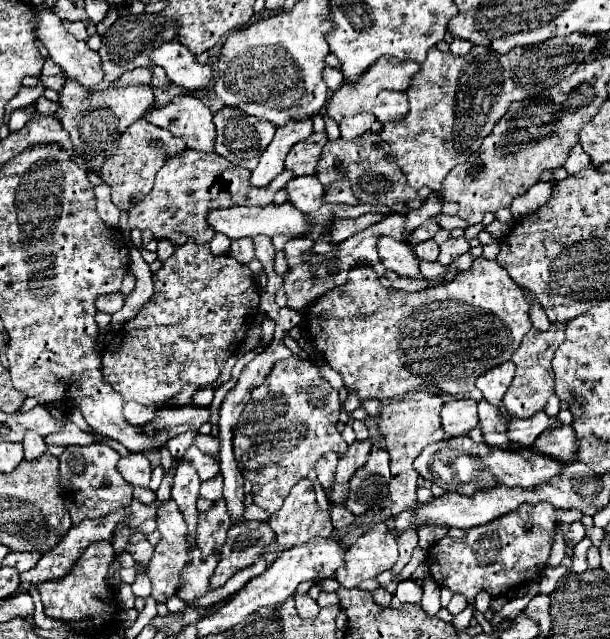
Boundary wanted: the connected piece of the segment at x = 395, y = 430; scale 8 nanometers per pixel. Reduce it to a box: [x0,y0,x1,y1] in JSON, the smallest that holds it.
[377,390,445,516]

